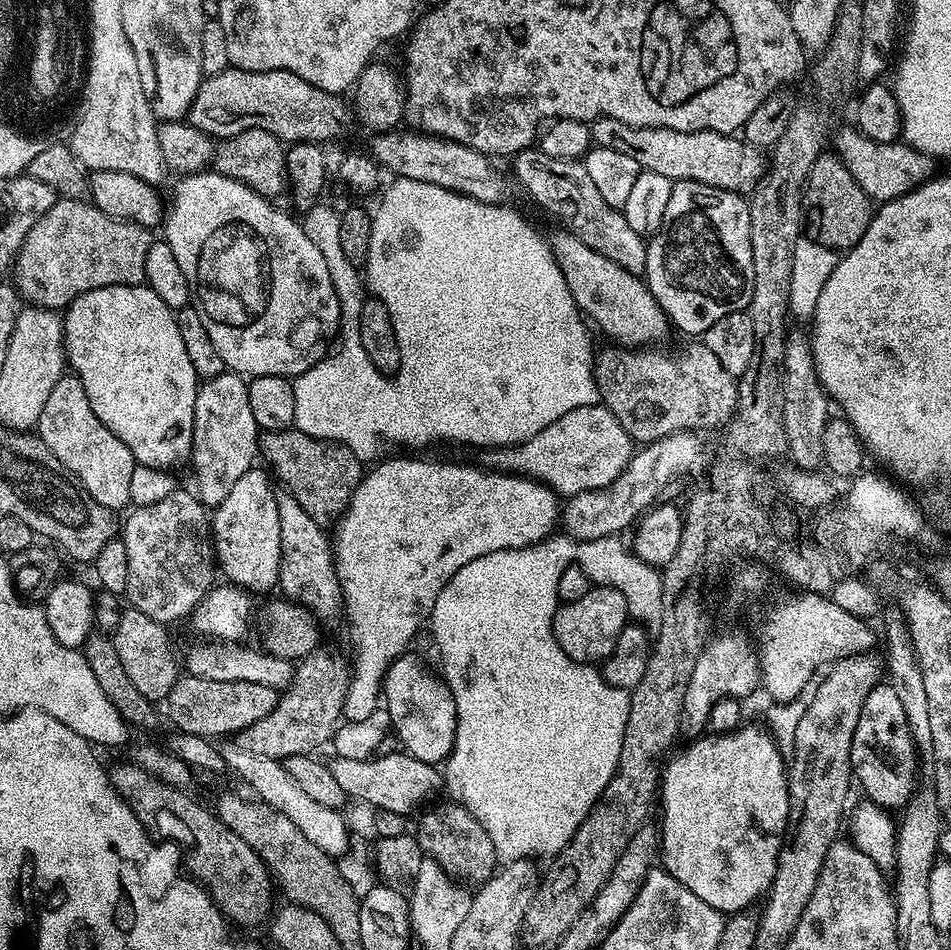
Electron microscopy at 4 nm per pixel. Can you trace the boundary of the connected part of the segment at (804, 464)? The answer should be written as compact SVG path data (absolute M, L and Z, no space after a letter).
M789 331L784 338L784 428L788 439L787 455L798 468L816 470L821 467L824 455L820 435L830 418L830 401L816 376L809 333Z

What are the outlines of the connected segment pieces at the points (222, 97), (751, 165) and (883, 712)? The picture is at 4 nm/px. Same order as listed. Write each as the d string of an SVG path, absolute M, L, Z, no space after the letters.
M229 66L222 74L205 76L194 94L186 120L207 136L227 138L246 130L266 130L285 145L336 140L351 124L354 112L343 95L327 92L290 70L242 70Z
M601 116L590 124L591 141L599 148L614 149L627 154L638 163L641 171L656 173L670 181L694 180L728 191L750 190L766 171L766 160L759 149L732 134L716 131L676 131L668 127L632 127L609 116Z
M886 682L877 684L862 706L858 726L854 730L854 742L850 750L852 770L857 785L864 787L869 801L879 804L885 810L903 809L913 799L917 791L918 757L916 747L902 711L902 702L898 694Z

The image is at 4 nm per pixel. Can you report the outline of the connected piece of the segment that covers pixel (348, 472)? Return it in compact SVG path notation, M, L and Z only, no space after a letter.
M293 426L285 432L264 432L258 440L258 452L271 475L285 484L287 495L293 496L319 522L335 521L348 507L356 487L366 471L365 465L345 444L321 440Z

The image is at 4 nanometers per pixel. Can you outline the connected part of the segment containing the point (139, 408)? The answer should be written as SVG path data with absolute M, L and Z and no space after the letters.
M123 284L122 286L102 286L98 290L90 290L78 298L74 298L67 308L63 309L64 321L64 354L66 364L76 377L82 382L86 392L86 398L90 402L90 410L94 410L96 417L102 421L109 430L114 433L130 450L137 464L145 464L151 468L172 470L175 464L180 464L192 455L192 431L194 430L194 402L196 401L196 389L198 377L190 358L186 354L186 346L182 343L182 334L178 331L176 312L168 308L149 286L144 284Z

